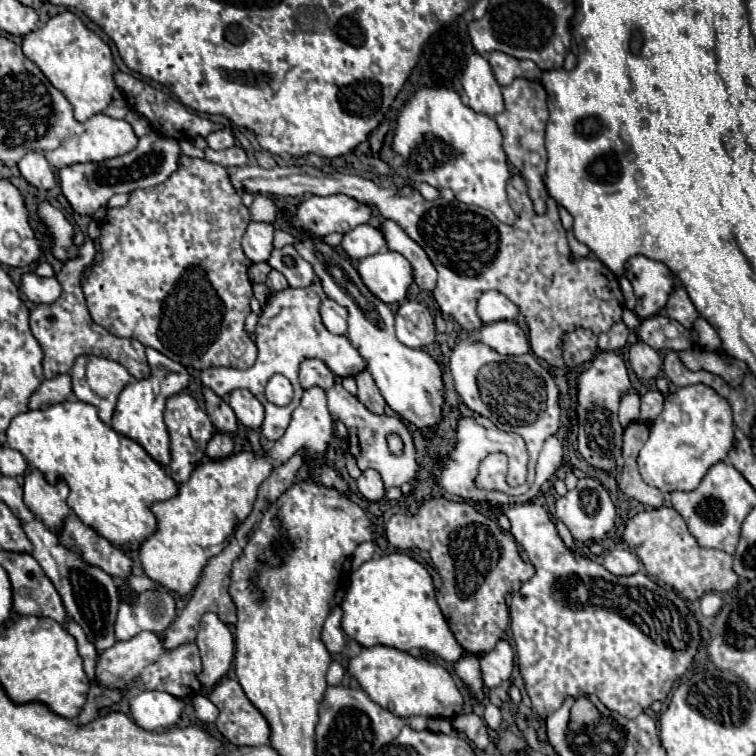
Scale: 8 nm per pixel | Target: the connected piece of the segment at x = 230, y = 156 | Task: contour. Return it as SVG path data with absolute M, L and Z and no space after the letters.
M236 145L236 147L230 147L230 149L224 149L224 151L214 151L214 149L206 149L206 161L210 163L218 163L222 167L242 167L248 163L248 153Z

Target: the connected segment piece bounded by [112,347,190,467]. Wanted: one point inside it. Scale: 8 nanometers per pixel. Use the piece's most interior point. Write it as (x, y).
(139, 414)

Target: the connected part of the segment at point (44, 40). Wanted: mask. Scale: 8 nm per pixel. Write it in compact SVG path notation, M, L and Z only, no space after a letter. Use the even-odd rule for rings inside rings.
M70 11L54 15L40 29L24 35L22 49L24 55L40 67L48 81L72 103L76 121L86 121L92 115L106 111L116 89L113 74L117 68L112 61L110 47L96 33L92 33L80 17Z

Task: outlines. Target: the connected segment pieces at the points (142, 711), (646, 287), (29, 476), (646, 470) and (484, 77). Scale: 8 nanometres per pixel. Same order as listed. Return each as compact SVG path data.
M138 691L130 699L130 717L134 723L146 731L156 731L160 727L176 725L184 709L182 699L172 697L162 691Z
M636 255L628 259L624 275L634 287L634 311L640 319L652 317L664 309L674 287L674 275L664 263L648 259L644 255Z
M28 469L24 473L22 489L24 503L36 515L36 519L44 521L48 529L56 531L62 525L64 517L70 513L70 507L66 505L68 485L62 479L50 483L38 469Z
M688 385L664 399L662 413L650 425L650 439L638 455L642 479L660 491L692 491L708 469L728 457L734 445L732 409L714 389Z
M474 53L468 59L468 65L462 75L462 87L468 95L468 107L476 113L484 113L494 117L504 111L504 99L500 93L500 85L492 75L488 61Z

